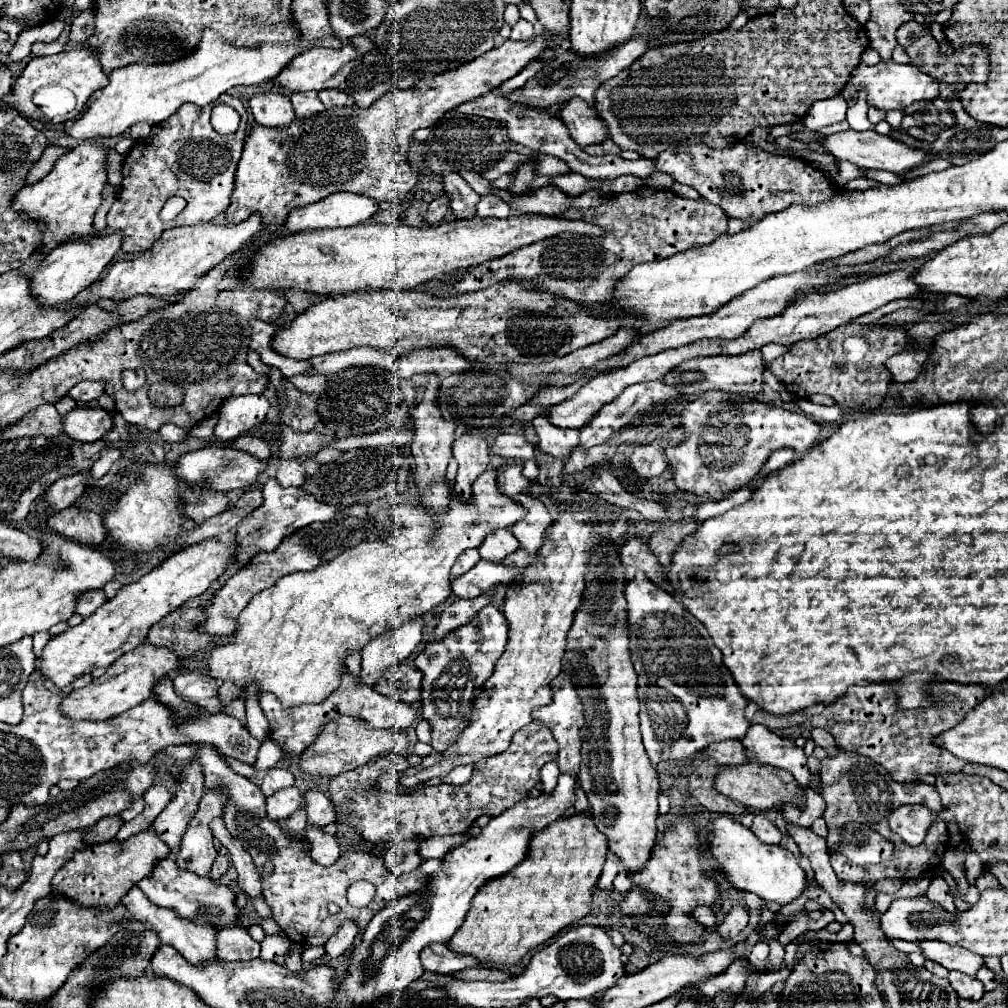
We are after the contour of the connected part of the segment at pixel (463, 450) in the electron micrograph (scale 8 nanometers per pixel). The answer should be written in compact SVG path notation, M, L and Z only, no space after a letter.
M462 435L462 437L456 437L452 451L458 461L458 475L456 475L454 493L458 497L468 499L472 493L470 491L472 481L490 467L488 441L480 435Z

